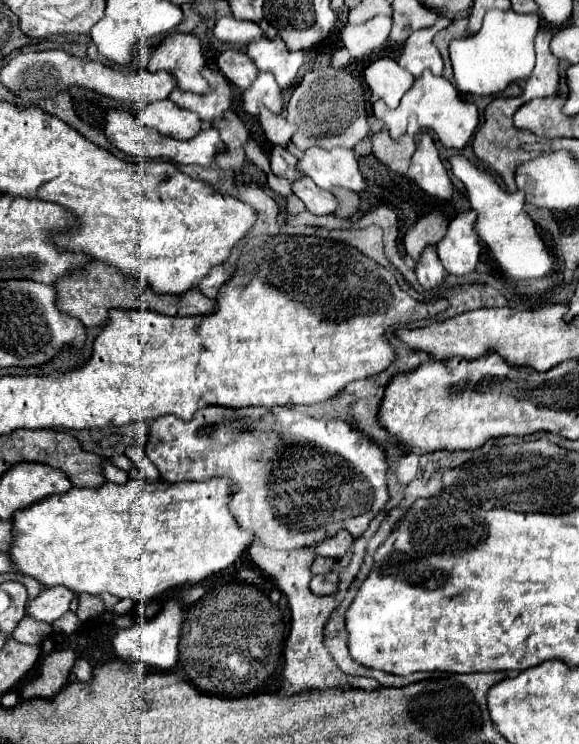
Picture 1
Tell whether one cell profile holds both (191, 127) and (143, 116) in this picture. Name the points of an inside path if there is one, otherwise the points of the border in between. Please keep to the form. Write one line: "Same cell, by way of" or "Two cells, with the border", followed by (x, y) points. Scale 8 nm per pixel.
Same cell, by way of (163, 113)

